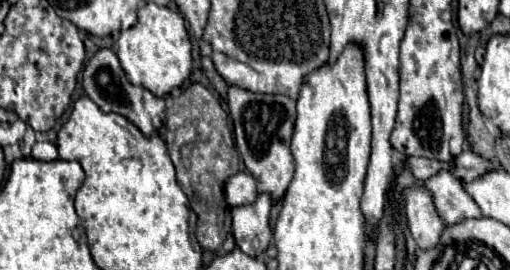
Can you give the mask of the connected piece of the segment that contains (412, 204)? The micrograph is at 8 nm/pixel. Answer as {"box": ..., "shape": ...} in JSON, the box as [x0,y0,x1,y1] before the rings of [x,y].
{"box":[404,186,444,250],"shape":[[[422,186],[408,188],[404,192],[406,200],[406,218],[412,238],[422,250],[430,250],[440,244],[440,236],[444,232],[444,222],[438,218],[430,192]]]}

